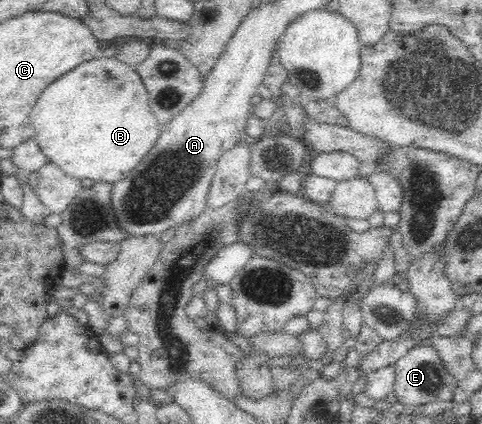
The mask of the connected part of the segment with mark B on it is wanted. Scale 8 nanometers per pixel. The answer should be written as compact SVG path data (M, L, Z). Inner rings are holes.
M99 55L91 61L75 66L69 73L53 81L31 111L30 120L34 127L35 141L47 162L55 163L68 177L91 180L93 183L113 185L127 177L133 167L147 155L155 145L161 125L155 121L149 105L148 93L136 68L117 58Z

